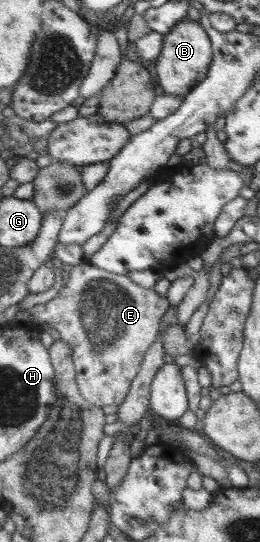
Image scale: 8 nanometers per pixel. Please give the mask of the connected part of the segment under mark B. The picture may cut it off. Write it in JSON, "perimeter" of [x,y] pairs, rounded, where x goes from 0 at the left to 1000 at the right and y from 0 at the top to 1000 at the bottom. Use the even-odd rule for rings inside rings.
{"perimeter":[[[719,33],[665,50],[631,66],[627,90],[600,107],[596,129],[604,129],[612,159],[627,162],[631,173],[708,179],[792,142],[804,120],[819,114],[815,83],[769,42],[738,41]]]}

